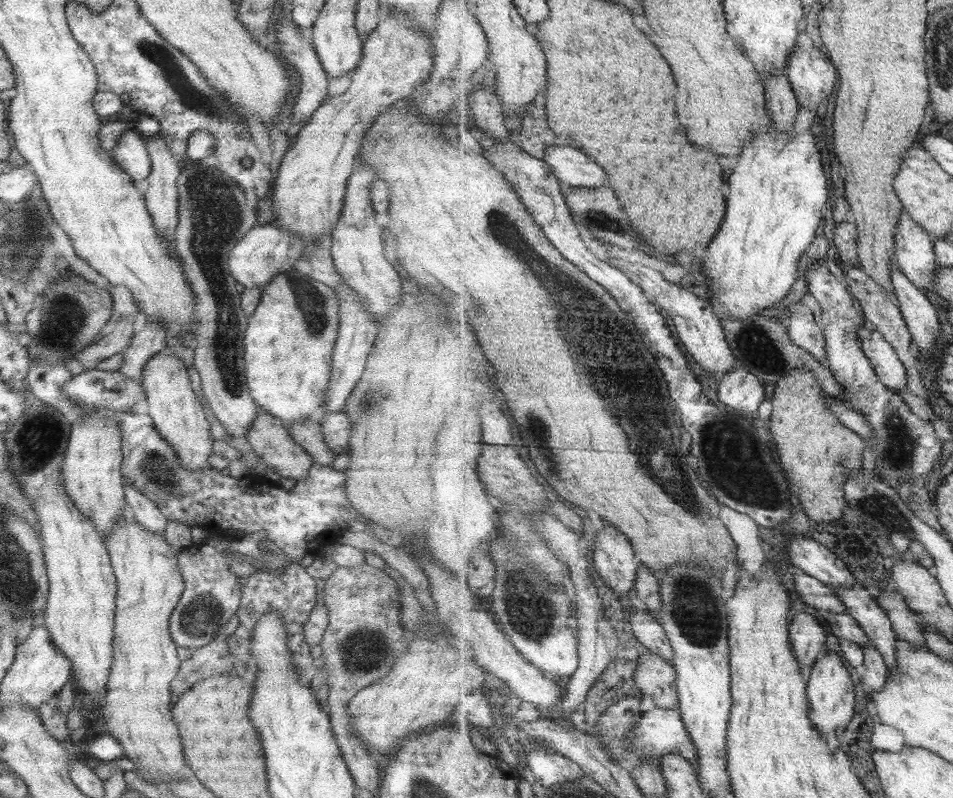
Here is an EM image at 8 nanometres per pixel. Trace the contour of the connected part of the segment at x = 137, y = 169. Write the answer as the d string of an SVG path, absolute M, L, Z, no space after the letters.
M133 128L121 132L117 146L108 152L116 165L132 180L139 190L145 188L150 173L150 160L145 149L144 138Z

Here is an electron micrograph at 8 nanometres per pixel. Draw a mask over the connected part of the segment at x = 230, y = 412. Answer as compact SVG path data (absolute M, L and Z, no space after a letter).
M189 163L187 166L182 166L179 171L177 178L175 179L177 187L177 210L178 210L178 221L173 233L174 239L172 243L174 244L174 254L176 254L176 259L180 264L182 273L184 274L185 280L189 285L192 293L192 313L190 327L192 332L194 332L194 340L192 343L193 347L193 363L192 366L197 371L200 378L200 388L202 395L204 396L206 403L208 404L207 414L211 418L216 418L219 424L222 425L224 430L232 438L236 436L244 436L246 428L249 426L251 419L255 416L258 406L253 402L253 399L248 393L248 388L246 387L246 378L244 377L244 369L242 364L242 336L244 333L244 328L246 327L246 322L248 317L243 314L240 309L240 288L237 287L236 282L231 278L231 275L227 272L226 260L231 250L231 247L245 234L249 229L251 229L256 224L256 211L251 209L251 207L245 204L245 194L244 192L235 184L232 178L229 178L226 174L219 172L215 167L204 167L202 164L192 164Z

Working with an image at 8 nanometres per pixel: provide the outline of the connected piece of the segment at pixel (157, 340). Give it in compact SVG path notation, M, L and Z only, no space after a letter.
M136 317L133 324L134 335L122 352L119 372L129 380L140 384L143 364L152 354L165 351L168 332L153 319Z

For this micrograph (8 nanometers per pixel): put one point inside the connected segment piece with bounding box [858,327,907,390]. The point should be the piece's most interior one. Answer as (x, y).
(890, 369)

